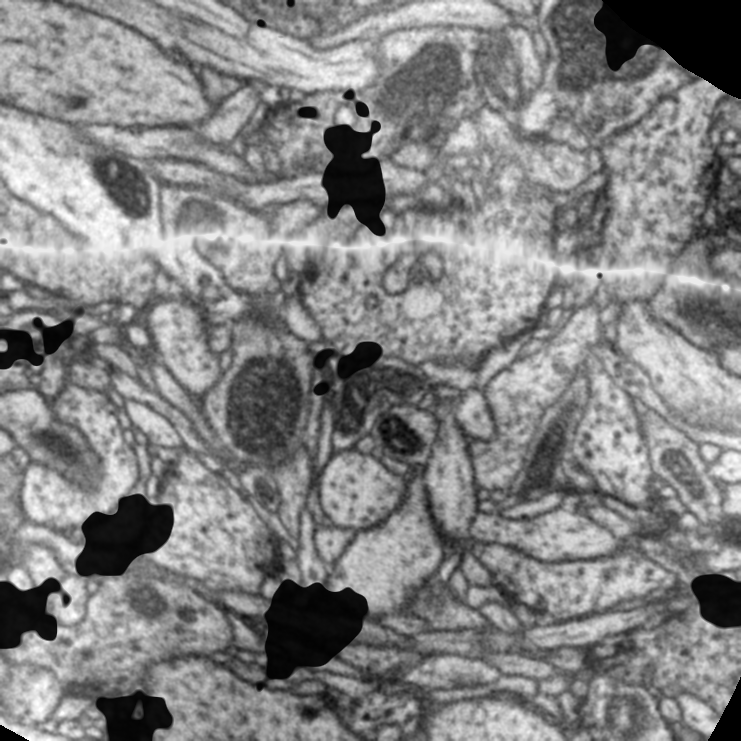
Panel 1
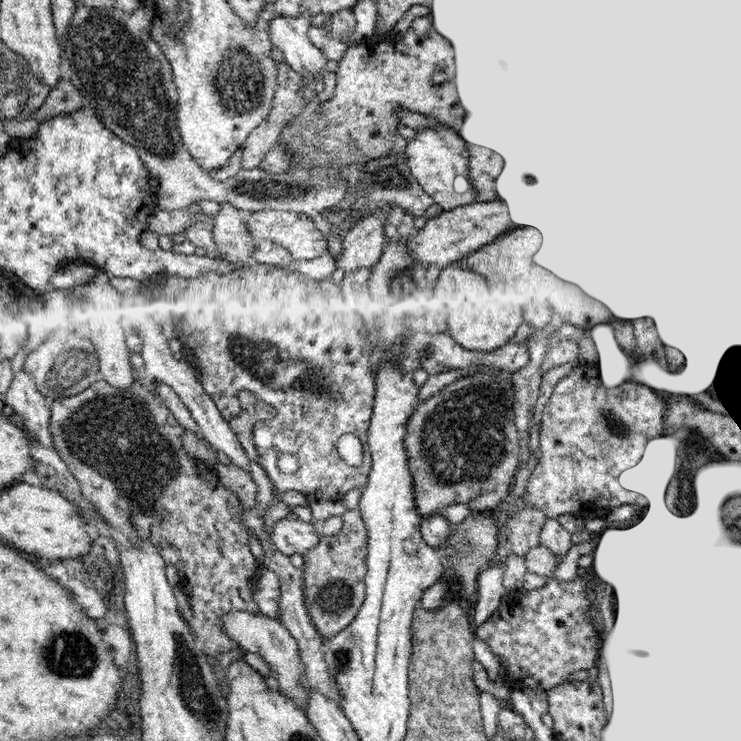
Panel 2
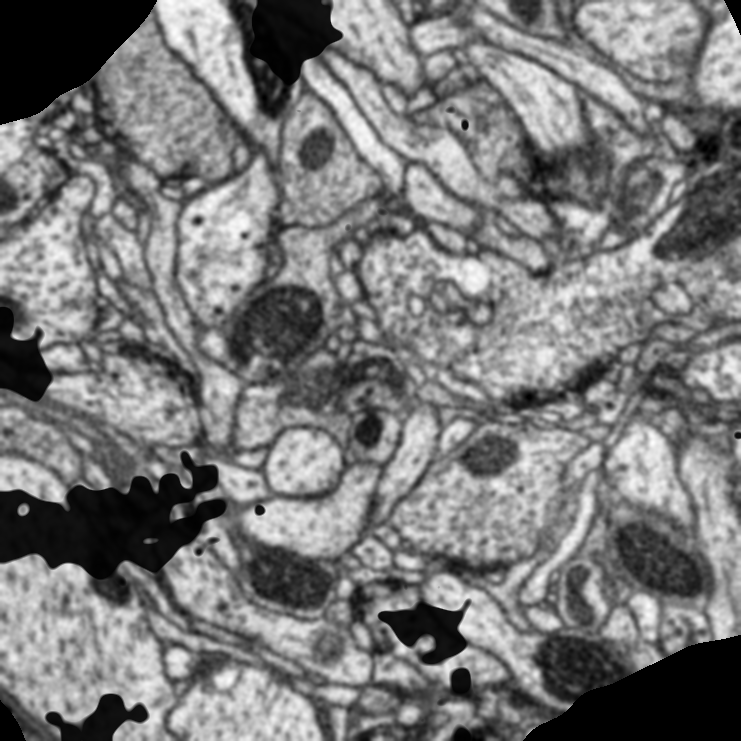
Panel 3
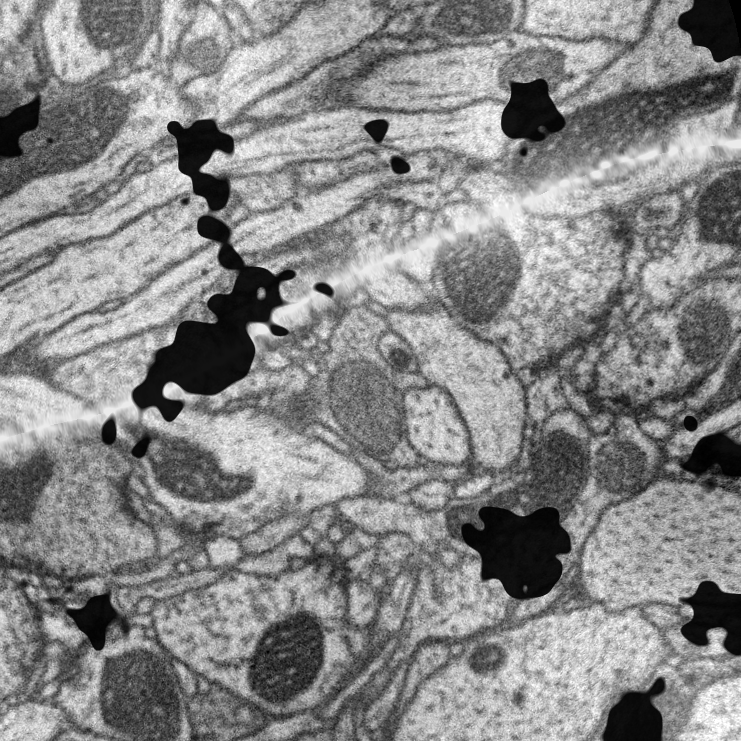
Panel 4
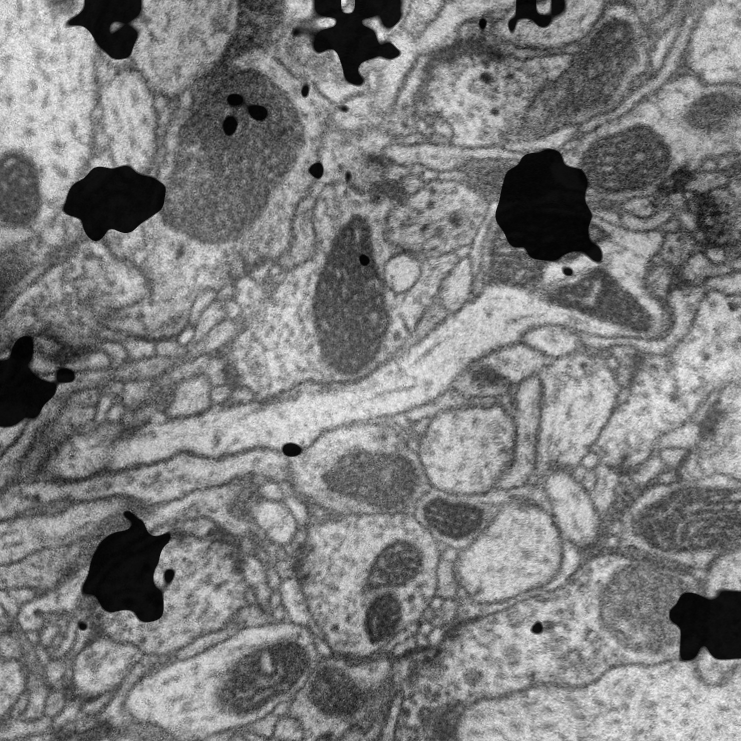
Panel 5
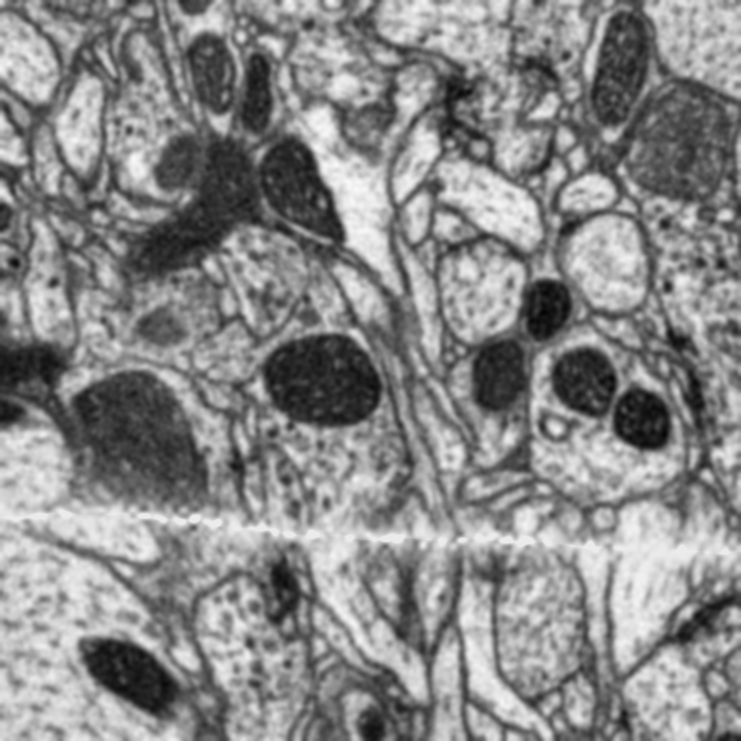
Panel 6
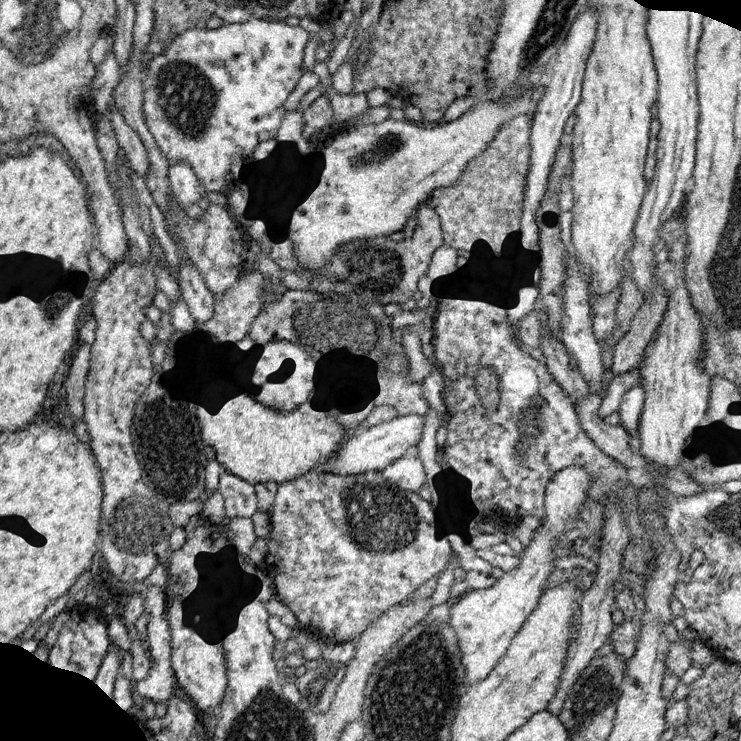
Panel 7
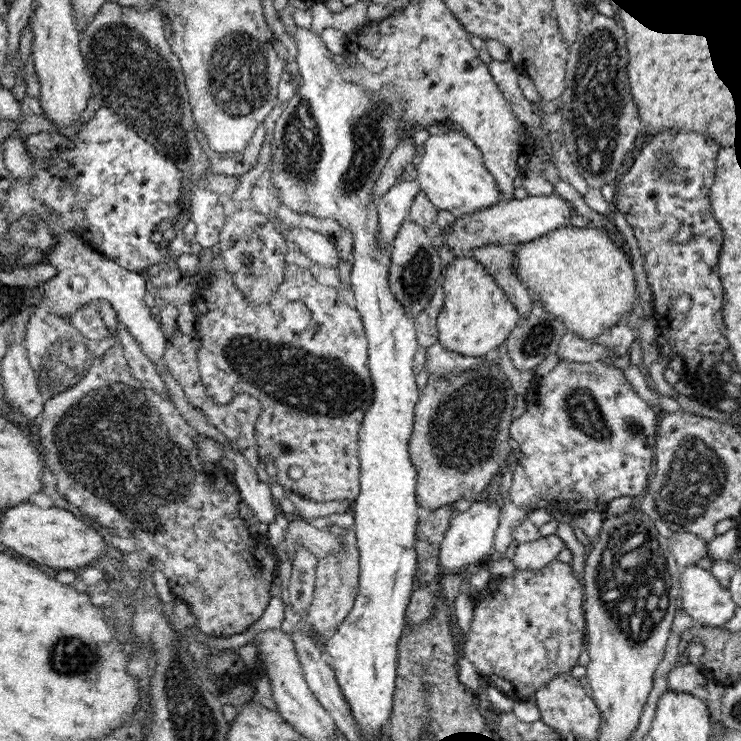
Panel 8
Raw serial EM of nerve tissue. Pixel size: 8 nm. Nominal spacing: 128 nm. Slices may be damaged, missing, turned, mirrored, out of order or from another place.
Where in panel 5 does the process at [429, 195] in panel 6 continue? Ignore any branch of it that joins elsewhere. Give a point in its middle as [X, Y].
[494, 375]

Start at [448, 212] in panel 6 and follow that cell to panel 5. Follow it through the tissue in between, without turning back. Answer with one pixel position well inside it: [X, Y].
[526, 417]

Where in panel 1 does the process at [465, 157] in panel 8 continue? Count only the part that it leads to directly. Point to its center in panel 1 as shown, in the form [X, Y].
[564, 535]

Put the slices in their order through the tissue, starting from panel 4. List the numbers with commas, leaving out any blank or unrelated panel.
4, 7, 3, 1, 2, 8, 5, 6

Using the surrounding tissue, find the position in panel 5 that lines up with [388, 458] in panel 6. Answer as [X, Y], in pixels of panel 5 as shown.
[301, 399]

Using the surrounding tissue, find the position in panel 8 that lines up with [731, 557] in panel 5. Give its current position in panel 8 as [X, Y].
[644, 69]

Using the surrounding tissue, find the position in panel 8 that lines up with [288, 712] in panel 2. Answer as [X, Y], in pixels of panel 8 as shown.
[277, 714]

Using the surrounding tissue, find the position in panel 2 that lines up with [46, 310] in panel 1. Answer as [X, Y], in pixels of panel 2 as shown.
[500, 695]

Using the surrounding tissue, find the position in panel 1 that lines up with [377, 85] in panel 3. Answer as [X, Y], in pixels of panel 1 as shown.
[232, 151]

